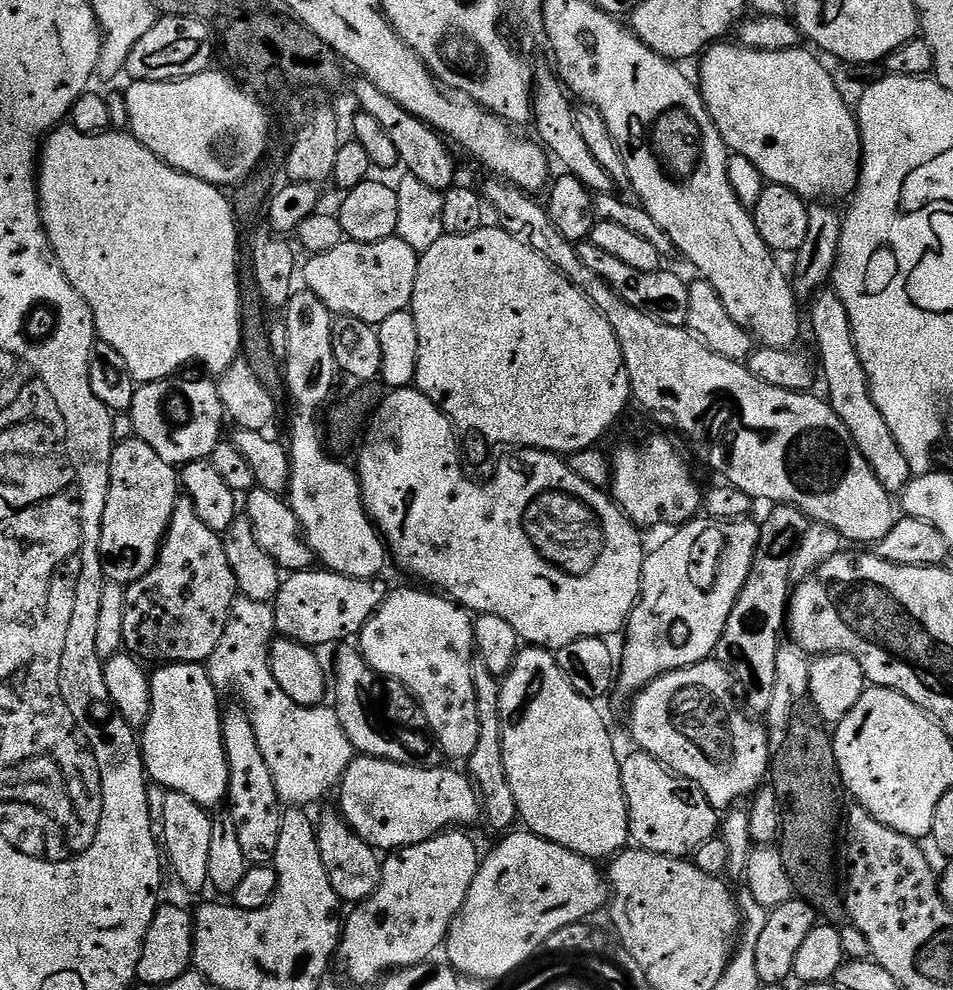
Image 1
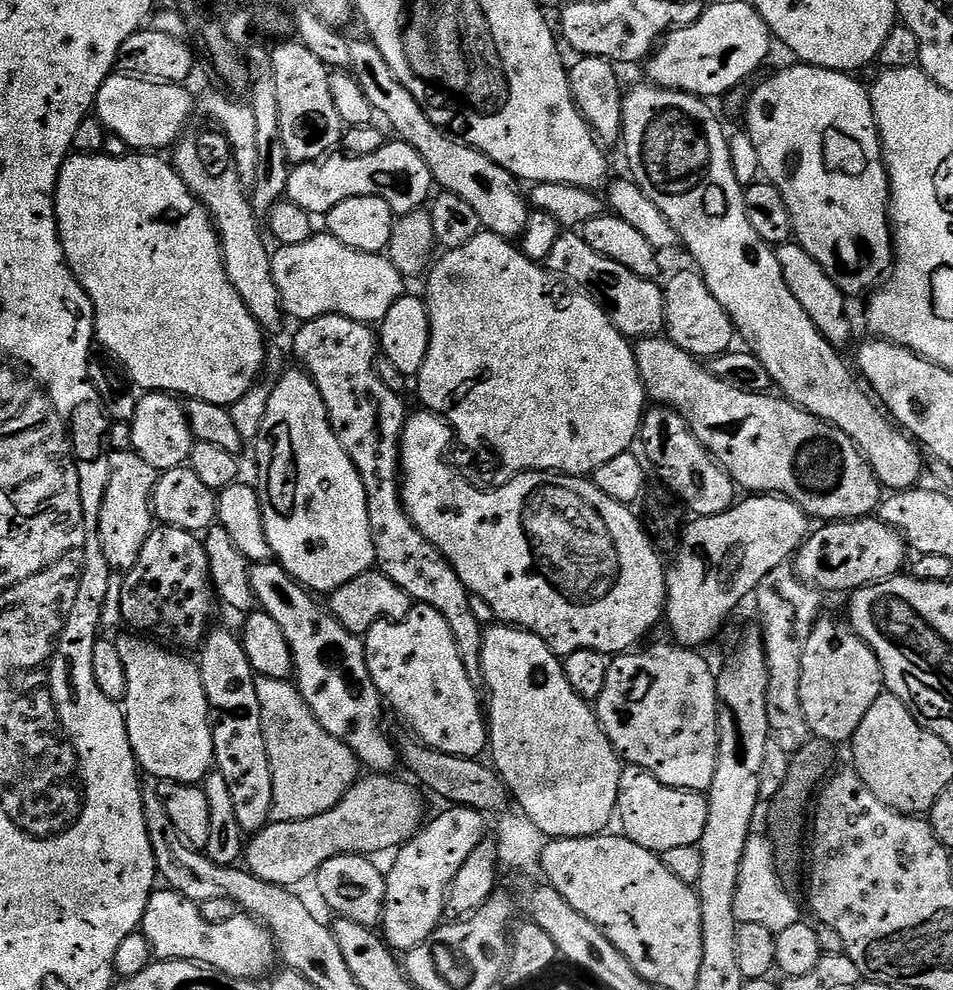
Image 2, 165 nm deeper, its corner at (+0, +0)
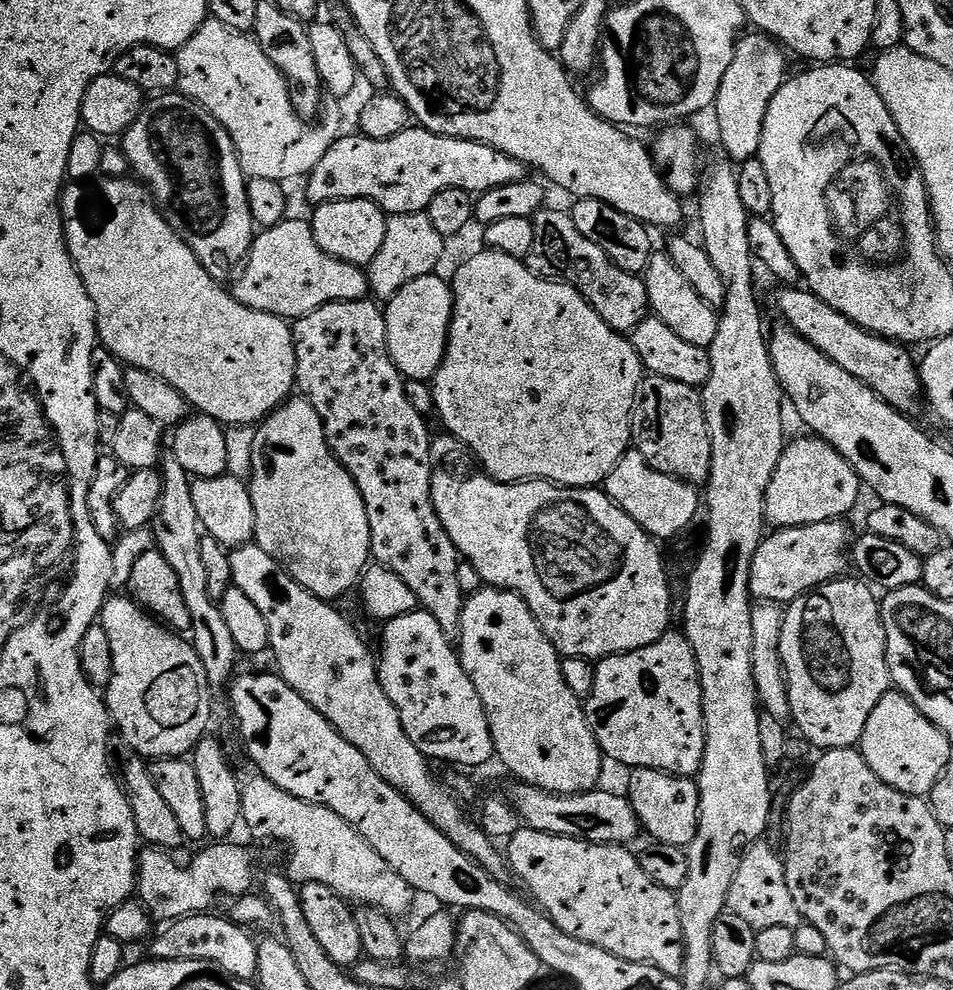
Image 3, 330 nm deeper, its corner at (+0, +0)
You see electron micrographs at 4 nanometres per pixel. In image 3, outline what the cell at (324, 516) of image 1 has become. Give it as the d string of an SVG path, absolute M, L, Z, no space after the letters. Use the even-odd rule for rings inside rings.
M289 398L284 401L280 407L276 408L265 420L260 421L256 428L256 437L254 438L254 470L252 478L248 484L248 489L254 502L254 518L256 519L256 538L254 543L270 558L274 558L283 566L285 572L289 572L298 583L310 594L329 602L336 602L339 596L344 596L348 591L355 589L359 585L361 576L364 575L364 569L369 567L372 554L372 543L370 542L370 522L366 518L366 506L362 502L362 494L350 478L350 474L336 461L336 456L330 450L326 430L322 418L318 418L318 410L310 406L310 402L303 398Z

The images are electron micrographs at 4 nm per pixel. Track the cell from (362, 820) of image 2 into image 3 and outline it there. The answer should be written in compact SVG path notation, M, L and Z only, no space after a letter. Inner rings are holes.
M212 842L204 848L189 864L179 864L171 851L155 846L145 847L144 853L138 856L138 900L143 904L148 915L153 921L173 922L182 919L184 916L196 913L207 913L215 909L216 899L219 896L232 896L239 898L247 896L253 891L252 883L256 880L256 860L248 848L240 844L228 844L232 842Z

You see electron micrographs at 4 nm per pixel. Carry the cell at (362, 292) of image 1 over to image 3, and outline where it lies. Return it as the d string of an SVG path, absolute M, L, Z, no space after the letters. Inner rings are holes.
M286 218L278 226L263 229L252 241L242 271L235 277L236 285L230 288L236 300L255 312L295 322L327 304L365 299L369 295L368 276L364 273L367 271L326 255L314 238L311 223L307 219L292 219Z

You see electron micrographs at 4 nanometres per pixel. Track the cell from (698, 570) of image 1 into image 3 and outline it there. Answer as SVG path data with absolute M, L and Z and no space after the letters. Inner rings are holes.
M803 435L785 443L782 458L774 470L774 478L770 478L770 486L766 490L764 519L773 529L839 520L847 517L847 512L854 511L860 500L862 481L850 462L846 462L846 458L842 458L834 446L819 436Z

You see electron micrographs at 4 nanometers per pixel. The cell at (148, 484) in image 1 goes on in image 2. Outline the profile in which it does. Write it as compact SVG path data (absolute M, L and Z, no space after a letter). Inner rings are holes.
M109 451L107 458L108 481L100 507L100 541L108 565L113 570L127 570L138 562L138 554L142 554L142 546L146 546L146 538L154 527L152 495L158 473L146 458L134 451Z

